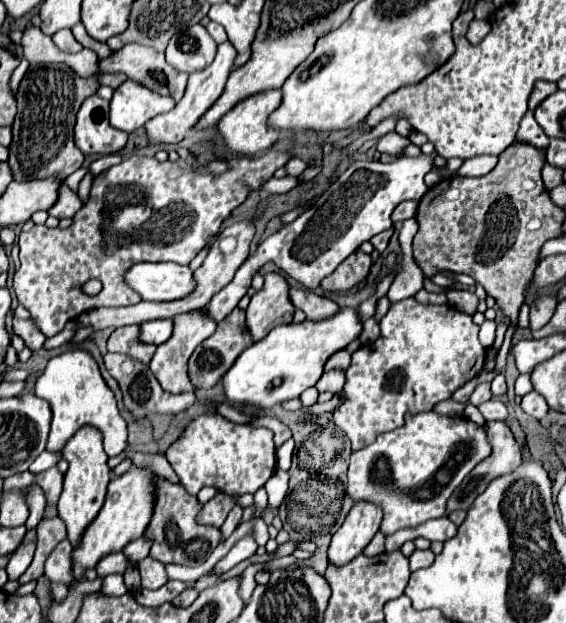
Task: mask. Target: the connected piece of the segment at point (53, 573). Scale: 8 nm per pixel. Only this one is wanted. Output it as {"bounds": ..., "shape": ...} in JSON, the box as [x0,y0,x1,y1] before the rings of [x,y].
{"bounds":[44,541,74,587],"shape":[[[62,541],[62,543],[58,543],[58,547],[50,553],[50,557],[46,559],[46,565],[44,565],[44,575],[46,575],[50,581],[66,583],[66,585],[70,587],[70,583],[74,581],[72,565],[70,565],[70,551],[72,551],[72,545],[70,545],[68,541]]]}

